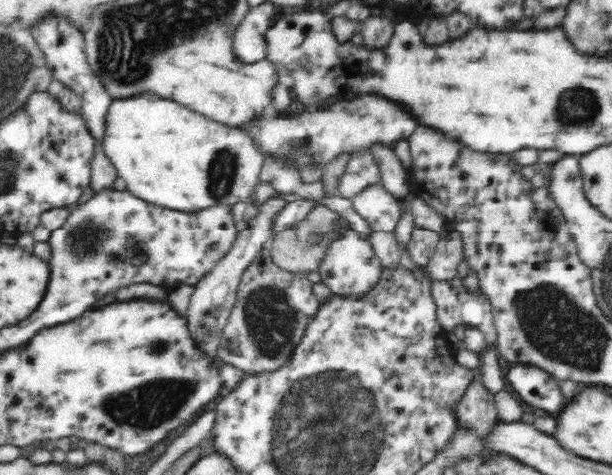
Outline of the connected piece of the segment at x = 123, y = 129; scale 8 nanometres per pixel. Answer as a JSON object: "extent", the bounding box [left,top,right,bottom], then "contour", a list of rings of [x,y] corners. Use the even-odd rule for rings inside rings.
{"extent":[98,94,264,211],"contour":[[[139,94],[139,96],[113,99],[103,119],[105,119],[105,126],[103,136],[101,136],[98,144],[101,153],[113,165],[116,176],[119,176],[125,182],[126,190],[131,194],[135,194],[135,198],[151,202],[151,204],[157,204],[157,206],[163,206],[163,208],[169,208],[169,210],[179,211],[199,211],[200,209],[219,204],[232,206],[241,201],[250,202],[250,195],[259,183],[257,176],[259,176],[264,162],[259,151],[255,149],[255,145],[251,144],[251,139],[243,131],[239,131],[238,127],[228,127],[220,122],[211,122],[208,118],[203,118],[203,116],[191,112],[183,105],[163,100],[159,96],[155,98],[153,94]]]}

